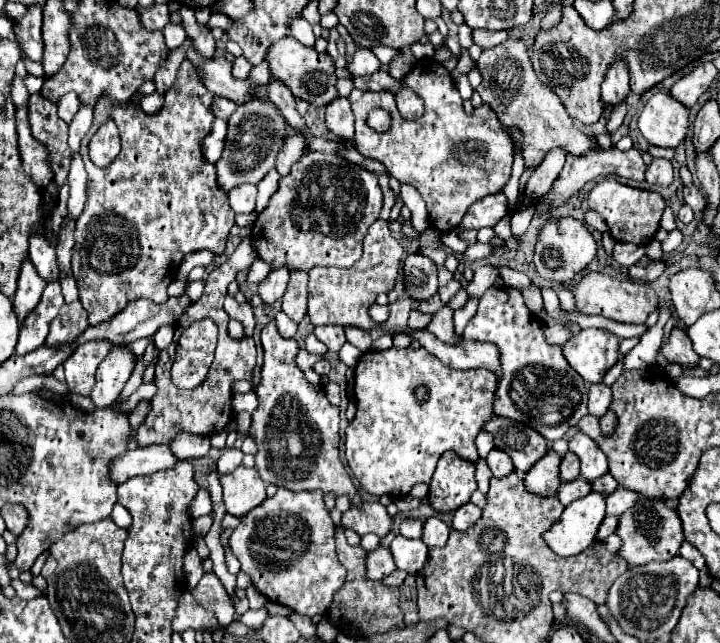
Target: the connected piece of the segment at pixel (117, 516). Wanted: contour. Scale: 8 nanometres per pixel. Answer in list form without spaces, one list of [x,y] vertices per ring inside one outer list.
[[[118,503],[114,505],[114,511],[110,513],[110,519],[112,519],[118,527],[122,527],[122,529],[128,529],[128,525],[132,523],[132,519],[128,517],[128,511],[126,511],[124,507],[120,507]]]

